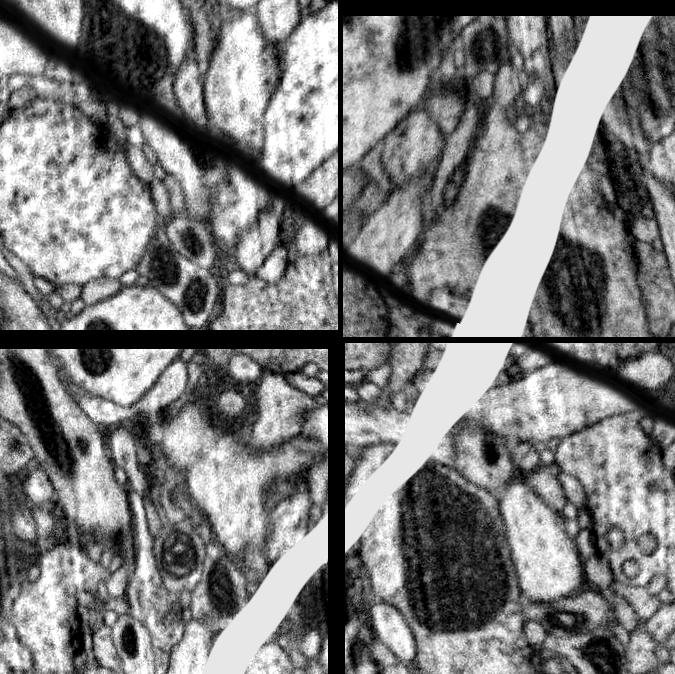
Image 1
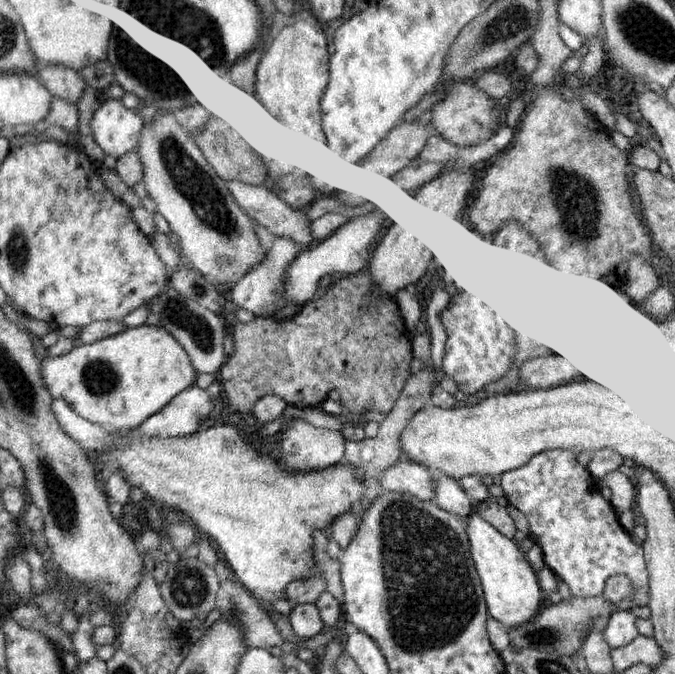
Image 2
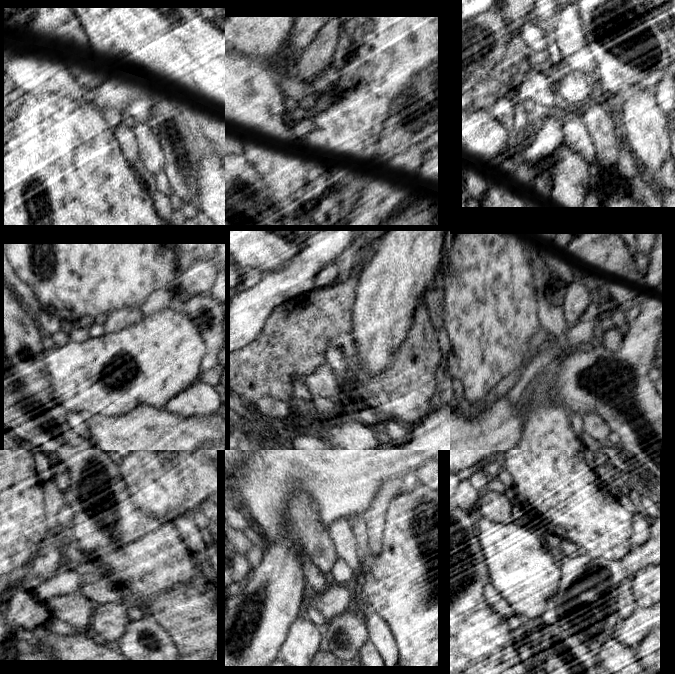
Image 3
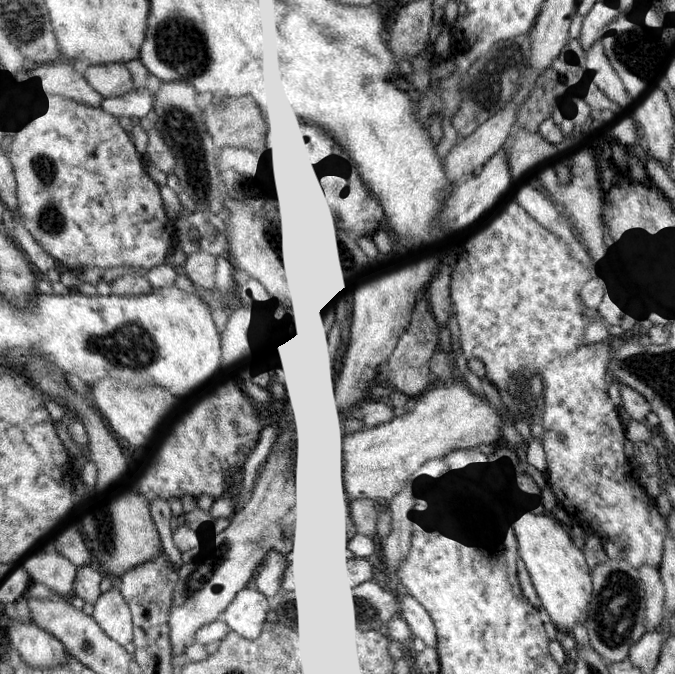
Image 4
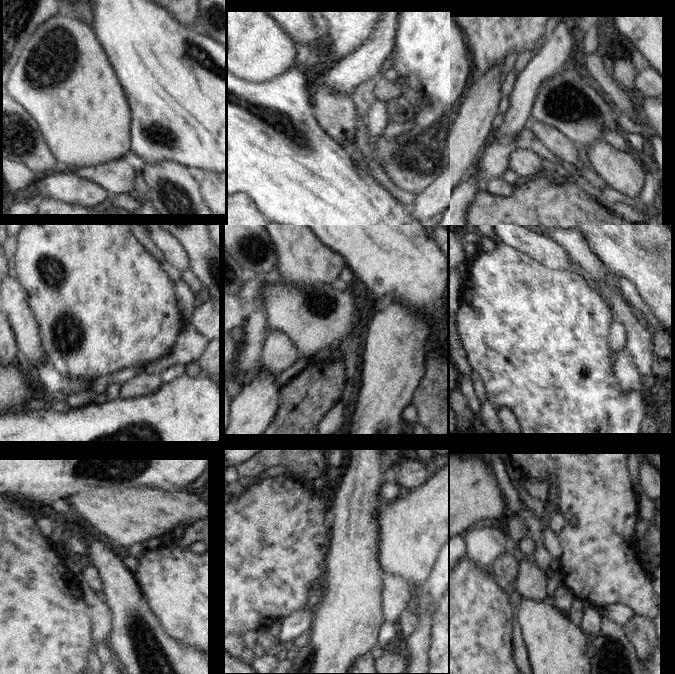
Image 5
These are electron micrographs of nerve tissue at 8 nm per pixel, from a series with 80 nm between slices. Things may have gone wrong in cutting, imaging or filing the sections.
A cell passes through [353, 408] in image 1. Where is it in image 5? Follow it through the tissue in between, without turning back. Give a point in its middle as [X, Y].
[484, 547]

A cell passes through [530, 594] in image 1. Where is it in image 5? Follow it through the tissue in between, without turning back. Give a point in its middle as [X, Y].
[557, 653]

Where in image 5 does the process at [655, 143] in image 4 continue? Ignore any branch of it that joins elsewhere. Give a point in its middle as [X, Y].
[622, 172]

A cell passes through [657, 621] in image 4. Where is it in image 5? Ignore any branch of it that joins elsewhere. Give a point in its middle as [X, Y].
[642, 634]

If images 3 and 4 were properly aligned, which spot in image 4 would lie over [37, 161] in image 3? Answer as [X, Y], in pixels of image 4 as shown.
[50, 144]

